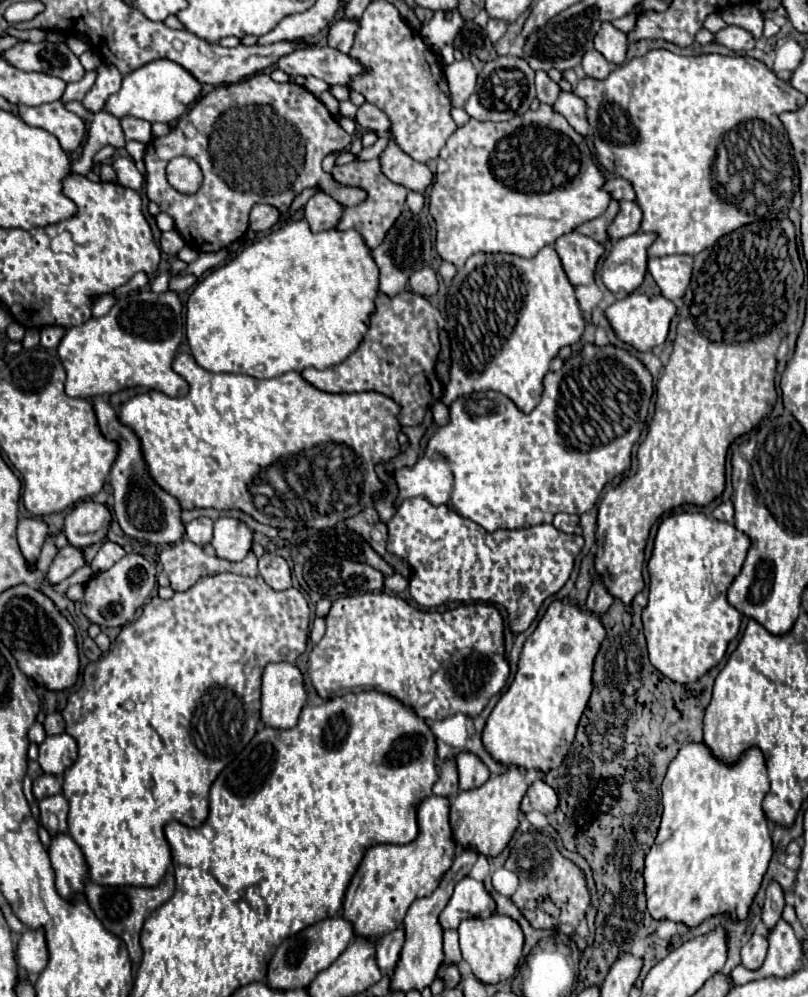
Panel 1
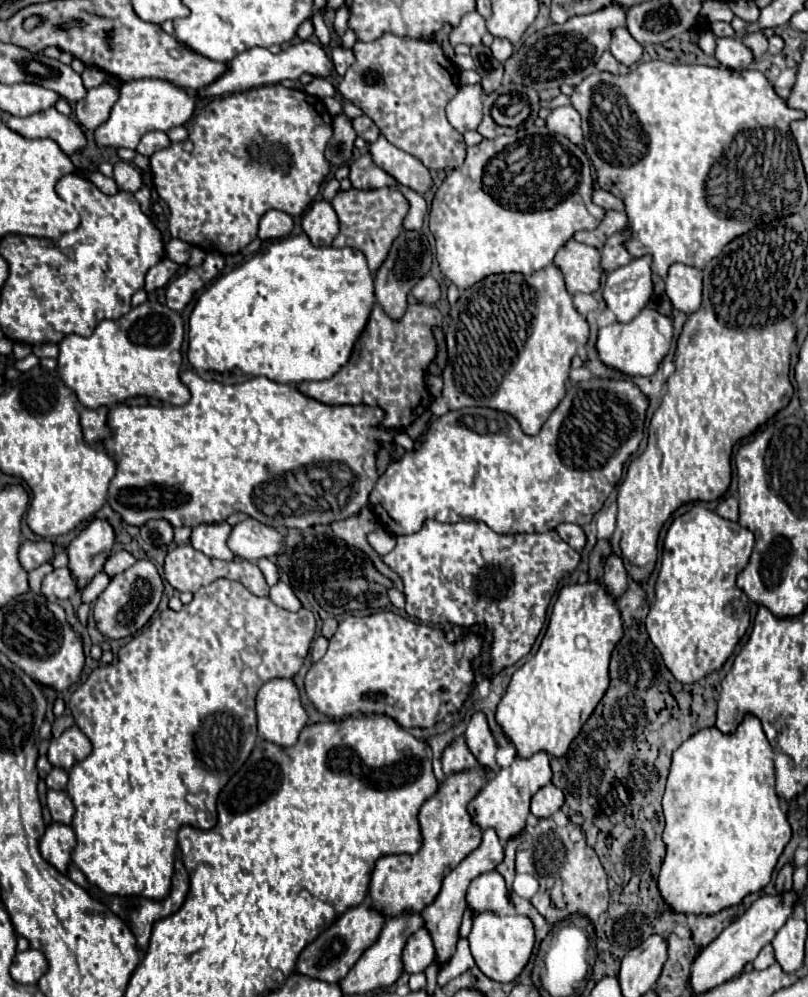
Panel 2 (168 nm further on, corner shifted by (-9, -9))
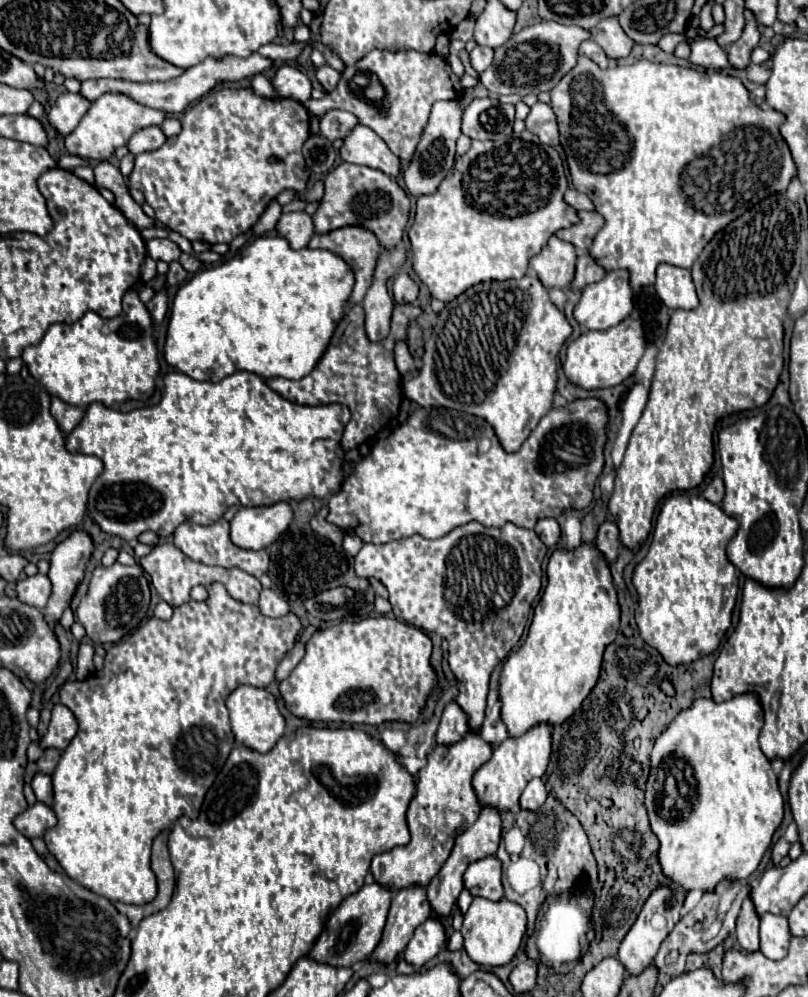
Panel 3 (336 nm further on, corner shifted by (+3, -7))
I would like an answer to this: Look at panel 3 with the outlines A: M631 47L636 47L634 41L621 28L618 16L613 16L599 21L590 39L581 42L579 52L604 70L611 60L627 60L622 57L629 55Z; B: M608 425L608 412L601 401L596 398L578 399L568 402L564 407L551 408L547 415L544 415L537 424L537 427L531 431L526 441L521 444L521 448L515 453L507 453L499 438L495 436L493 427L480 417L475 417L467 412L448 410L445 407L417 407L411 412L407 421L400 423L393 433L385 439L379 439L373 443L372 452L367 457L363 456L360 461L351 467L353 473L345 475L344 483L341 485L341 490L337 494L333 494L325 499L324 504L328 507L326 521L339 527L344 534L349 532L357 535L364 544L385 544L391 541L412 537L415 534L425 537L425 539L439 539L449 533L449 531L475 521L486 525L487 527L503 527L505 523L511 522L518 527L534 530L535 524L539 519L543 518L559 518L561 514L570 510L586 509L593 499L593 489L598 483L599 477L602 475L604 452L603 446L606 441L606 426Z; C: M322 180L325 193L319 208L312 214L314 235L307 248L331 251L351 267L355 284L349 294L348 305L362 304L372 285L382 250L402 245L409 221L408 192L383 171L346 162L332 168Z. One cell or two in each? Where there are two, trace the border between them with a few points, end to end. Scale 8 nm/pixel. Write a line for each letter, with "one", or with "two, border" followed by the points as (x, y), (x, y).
A: two, border (591, 37), (602, 49), (610, 60)
B: one
C: two, border (314, 234), (327, 233), (342, 226), (362, 226), (374, 235), (382, 249)

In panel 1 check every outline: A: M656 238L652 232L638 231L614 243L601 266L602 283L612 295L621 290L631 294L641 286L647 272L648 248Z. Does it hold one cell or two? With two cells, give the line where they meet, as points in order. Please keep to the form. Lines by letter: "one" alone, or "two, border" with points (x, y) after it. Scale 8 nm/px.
A: one

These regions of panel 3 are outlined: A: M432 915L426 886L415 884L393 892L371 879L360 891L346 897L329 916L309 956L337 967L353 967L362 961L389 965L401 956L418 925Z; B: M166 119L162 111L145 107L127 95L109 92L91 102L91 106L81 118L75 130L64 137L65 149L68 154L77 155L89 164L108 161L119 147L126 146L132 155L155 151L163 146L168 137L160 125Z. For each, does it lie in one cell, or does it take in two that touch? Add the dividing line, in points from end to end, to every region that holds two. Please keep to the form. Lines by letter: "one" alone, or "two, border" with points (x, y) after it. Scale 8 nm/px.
A: two, border (393, 892), (380, 940), (368, 957), (369, 960)
B: two, border (159, 126), (153, 124), (139, 129), (126, 142), (126, 146)

